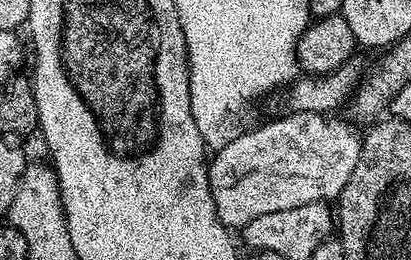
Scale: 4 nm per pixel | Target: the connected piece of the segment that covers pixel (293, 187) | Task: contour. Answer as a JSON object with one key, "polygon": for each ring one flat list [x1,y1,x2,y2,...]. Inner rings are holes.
{"polygon":[[299,111,282,113,279,119,255,131,235,134,231,143,217,148,215,155,218,156,209,160,208,172,212,201,221,223,227,229,241,229,248,225,248,221,264,217,264,213,280,213,300,205,337,200,344,185,348,185,348,177,352,177,352,169,356,169,362,139,354,136,352,128,334,118,338,117]]}

